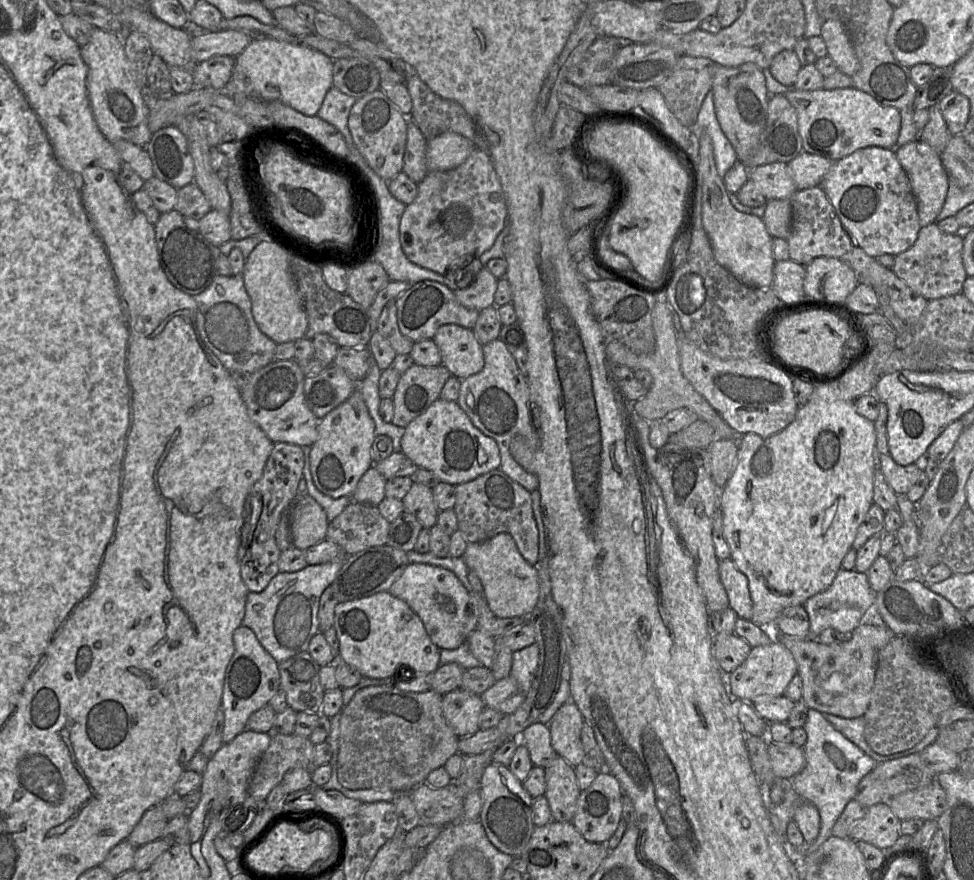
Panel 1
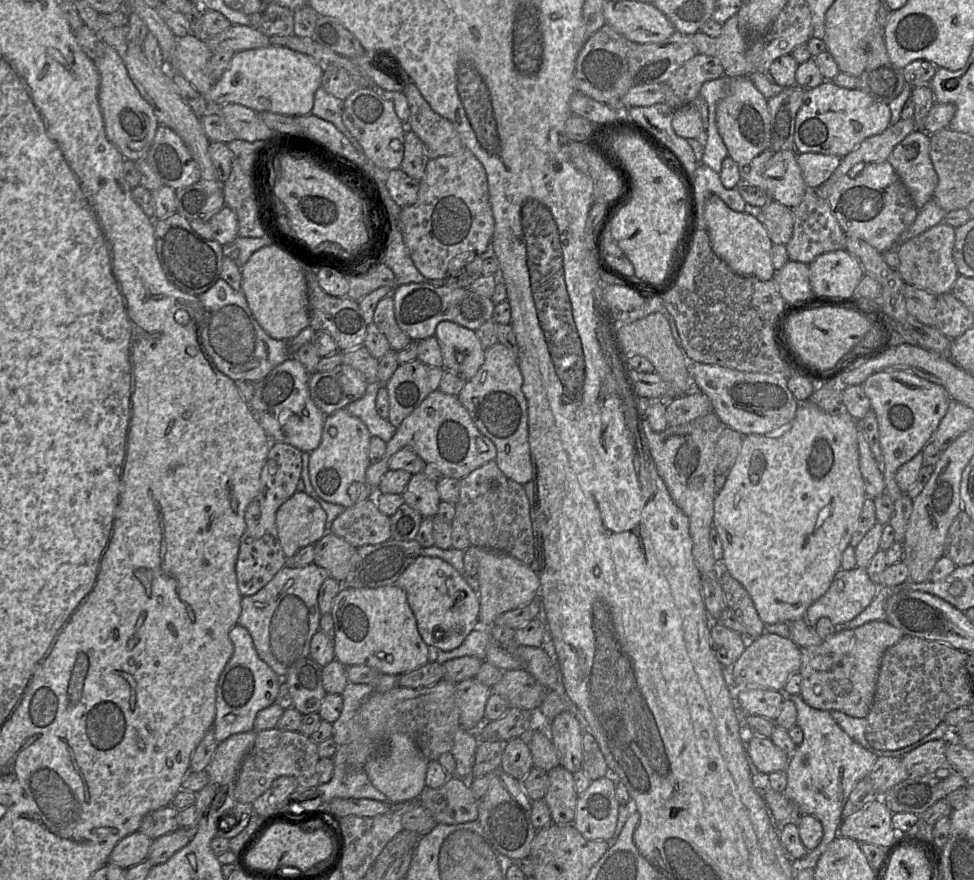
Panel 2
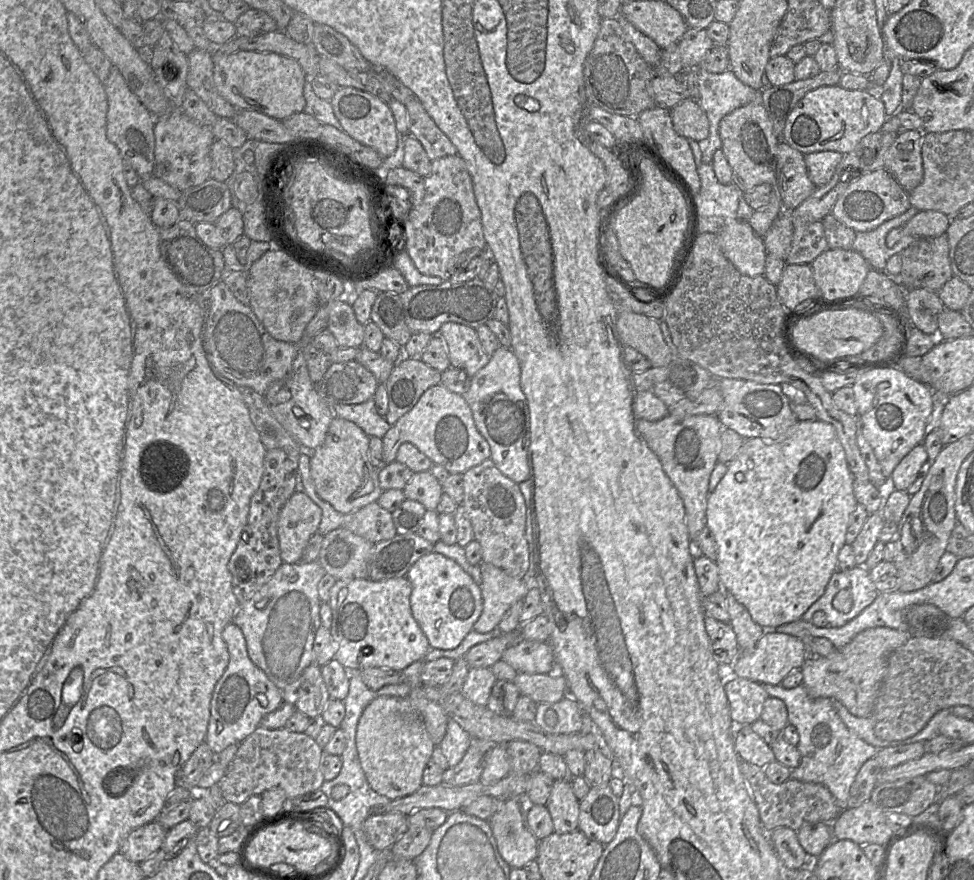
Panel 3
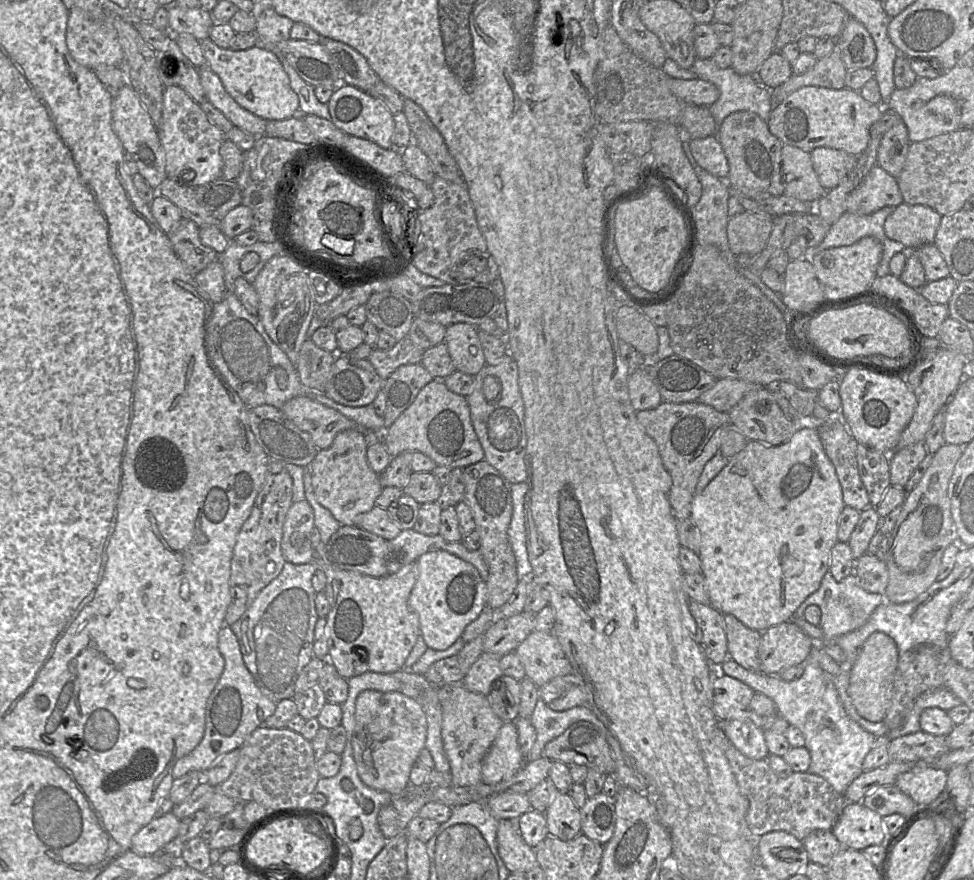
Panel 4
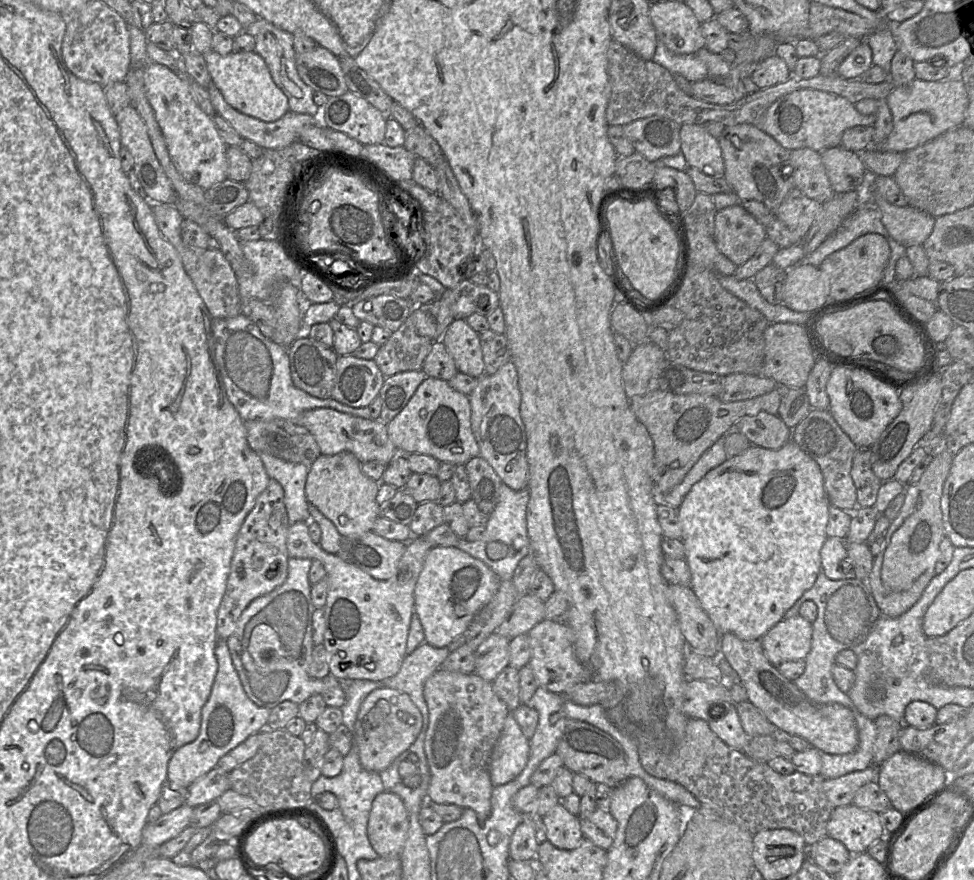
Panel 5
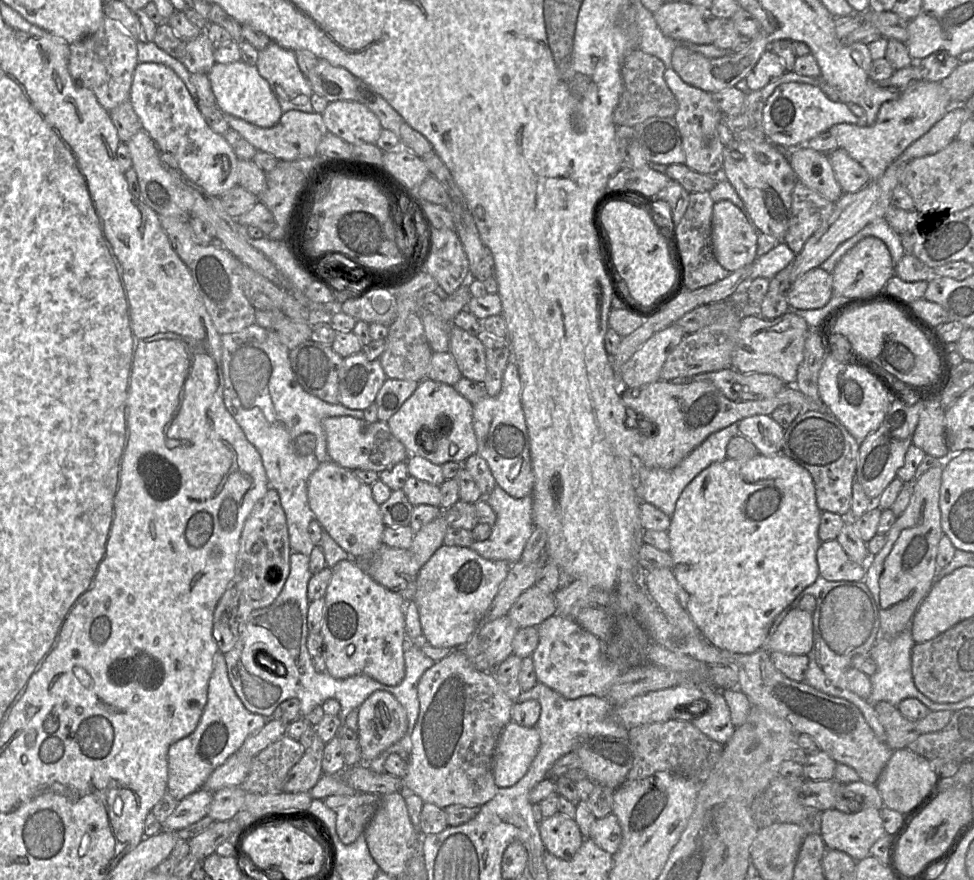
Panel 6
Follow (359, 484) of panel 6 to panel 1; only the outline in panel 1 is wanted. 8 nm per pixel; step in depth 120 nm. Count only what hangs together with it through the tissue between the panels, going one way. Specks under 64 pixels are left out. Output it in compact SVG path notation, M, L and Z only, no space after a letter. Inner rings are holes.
M356 388L339 406L318 421L318 439L311 446L310 471L316 488L332 498L351 496L361 476L371 467L375 423Z

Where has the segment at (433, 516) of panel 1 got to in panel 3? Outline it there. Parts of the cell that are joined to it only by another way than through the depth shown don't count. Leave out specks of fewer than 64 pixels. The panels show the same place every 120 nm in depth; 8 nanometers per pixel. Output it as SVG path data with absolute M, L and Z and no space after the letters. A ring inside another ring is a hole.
M430 470L413 473L402 491L406 499L418 501L427 510L436 510L443 493L442 484Z

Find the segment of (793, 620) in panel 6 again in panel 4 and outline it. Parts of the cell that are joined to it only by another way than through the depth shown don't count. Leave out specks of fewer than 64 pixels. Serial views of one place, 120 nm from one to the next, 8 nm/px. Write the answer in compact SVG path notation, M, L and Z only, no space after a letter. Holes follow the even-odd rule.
M786 621L762 632L758 657L760 672L778 675L783 670L801 665L808 658L813 640L793 621Z

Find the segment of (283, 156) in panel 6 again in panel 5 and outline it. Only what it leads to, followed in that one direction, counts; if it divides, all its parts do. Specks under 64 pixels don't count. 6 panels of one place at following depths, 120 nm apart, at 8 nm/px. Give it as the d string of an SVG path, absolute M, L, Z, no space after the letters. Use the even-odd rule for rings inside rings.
M212 81L206 89L217 114L222 116L243 139L266 149L282 149L300 141L299 135L304 127L319 123L319 117L291 111L276 121L265 122L230 106Z

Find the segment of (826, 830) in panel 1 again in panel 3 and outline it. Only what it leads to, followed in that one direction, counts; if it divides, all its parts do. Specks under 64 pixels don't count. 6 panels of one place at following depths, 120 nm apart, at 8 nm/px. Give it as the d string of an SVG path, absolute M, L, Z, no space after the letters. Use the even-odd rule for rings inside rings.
M781 684L761 685L769 696L784 701L788 723L795 726L799 734L796 746L801 761L791 770L791 779L824 785L834 796L840 810L846 809L845 804L857 773L864 762L876 756L878 749L866 743L844 724L830 698L811 698L803 684L794 688L785 688Z

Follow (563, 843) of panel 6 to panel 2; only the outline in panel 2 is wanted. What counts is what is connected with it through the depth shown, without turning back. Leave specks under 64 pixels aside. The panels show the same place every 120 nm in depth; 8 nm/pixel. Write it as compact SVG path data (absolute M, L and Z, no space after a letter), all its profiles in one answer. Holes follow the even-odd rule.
M562 765L548 771L548 788L544 800L550 809L553 823L573 824L578 797L572 772Z

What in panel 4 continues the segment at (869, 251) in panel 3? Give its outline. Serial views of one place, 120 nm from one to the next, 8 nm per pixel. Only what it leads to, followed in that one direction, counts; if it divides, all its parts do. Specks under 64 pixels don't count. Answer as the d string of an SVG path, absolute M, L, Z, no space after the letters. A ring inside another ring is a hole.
M886 206L867 215L845 212L836 223L830 226L822 242L810 249L810 254L833 247L849 246L863 237L871 236L877 238L883 245L883 255L877 268L877 276L883 277L890 274L892 257L907 249L902 243L887 237L884 230L886 218L894 209L895 207Z

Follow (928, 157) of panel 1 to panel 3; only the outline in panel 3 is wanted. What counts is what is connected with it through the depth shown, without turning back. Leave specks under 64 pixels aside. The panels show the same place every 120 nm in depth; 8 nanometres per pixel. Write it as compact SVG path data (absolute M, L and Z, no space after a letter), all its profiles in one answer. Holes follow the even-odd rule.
M906 130L898 134L884 157L884 167L897 182L911 192L923 180L923 130Z

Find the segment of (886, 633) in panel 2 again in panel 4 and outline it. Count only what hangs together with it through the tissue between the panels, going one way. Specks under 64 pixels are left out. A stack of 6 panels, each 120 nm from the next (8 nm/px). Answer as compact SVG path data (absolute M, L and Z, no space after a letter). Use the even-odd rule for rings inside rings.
M874 632L865 641L852 670L848 694L858 714L870 722L883 721L893 698L894 675L899 653L896 642L883 632Z

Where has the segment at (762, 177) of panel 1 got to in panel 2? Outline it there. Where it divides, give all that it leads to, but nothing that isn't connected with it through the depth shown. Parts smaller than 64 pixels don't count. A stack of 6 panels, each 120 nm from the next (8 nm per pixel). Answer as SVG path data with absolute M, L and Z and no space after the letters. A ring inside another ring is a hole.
M795 150L775 152L766 165L765 179L769 197L789 208L799 205L808 190Z

